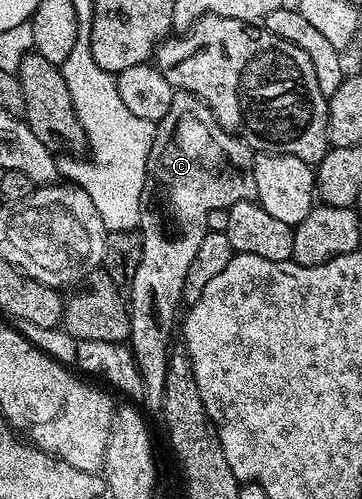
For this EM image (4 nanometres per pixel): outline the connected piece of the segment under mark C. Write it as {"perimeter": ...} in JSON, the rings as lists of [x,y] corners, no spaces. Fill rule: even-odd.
{"perimeter":[[[181,90],[175,91],[172,98],[172,106],[168,106],[168,112],[164,114],[164,118],[155,127],[154,137],[152,138],[152,146],[148,154],[148,166],[146,167],[146,185],[142,191],[142,201],[140,202],[140,210],[138,211],[138,227],[137,231],[142,237],[142,253],[140,254],[140,266],[136,266],[136,278],[132,278],[128,289],[128,347],[130,353],[134,356],[134,362],[138,367],[140,378],[144,384],[146,395],[144,404],[154,411],[154,414],[161,413],[162,399],[164,398],[164,382],[166,381],[166,361],[168,359],[168,347],[170,342],[170,327],[174,324],[174,311],[177,310],[178,304],[183,303],[182,287],[184,286],[184,278],[188,274],[188,266],[192,266],[192,258],[194,251],[200,246],[204,235],[204,225],[206,216],[212,210],[217,208],[228,209],[236,202],[241,200],[254,200],[254,158],[255,153],[251,152],[245,144],[236,136],[225,132],[210,113],[210,109],[202,103],[201,100],[191,96],[190,93]]]}

